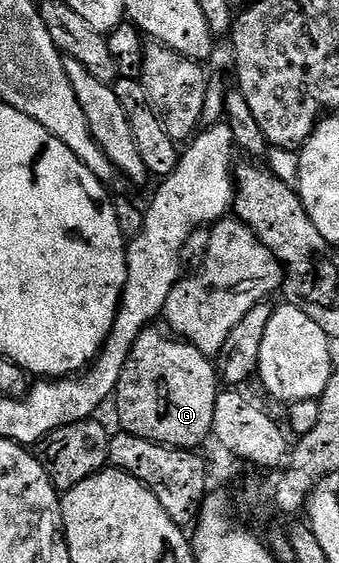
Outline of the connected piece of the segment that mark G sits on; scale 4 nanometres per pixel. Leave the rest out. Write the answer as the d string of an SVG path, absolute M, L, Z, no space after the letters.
M150 326L143 334L139 334L139 342L135 342L127 358L127 366L123 366L123 374L119 374L115 401L117 400L117 420L121 423L120 431L168 448L200 449L200 444L213 436L215 404L219 393L217 384L219 385L219 372L210 357L186 340L165 330L160 332L157 326Z

